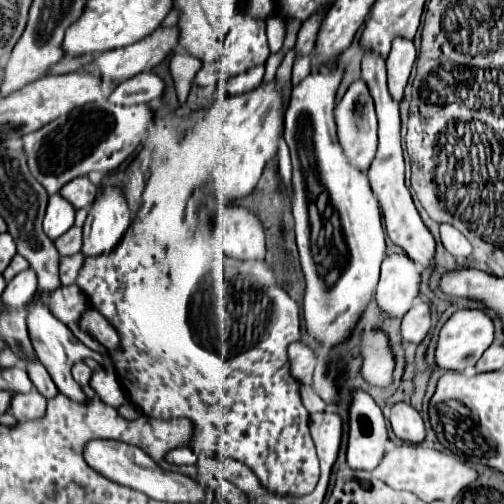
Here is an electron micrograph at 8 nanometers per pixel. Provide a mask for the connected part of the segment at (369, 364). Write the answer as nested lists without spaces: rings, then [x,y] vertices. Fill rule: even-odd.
[[[366,334],[362,342],[362,374],[372,384],[390,384],[394,358],[388,346],[388,338],[384,334]]]

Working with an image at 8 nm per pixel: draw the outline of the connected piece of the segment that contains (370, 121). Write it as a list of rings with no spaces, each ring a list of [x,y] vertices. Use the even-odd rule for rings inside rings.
[[[356,80],[342,100],[334,108],[334,120],[336,120],[336,134],[340,140],[340,146],[344,148],[344,154],[348,156],[348,162],[360,168],[360,172],[366,172],[370,168],[370,162],[374,160],[376,154],[376,112],[374,112],[374,102],[372,96],[364,84],[364,80]]]

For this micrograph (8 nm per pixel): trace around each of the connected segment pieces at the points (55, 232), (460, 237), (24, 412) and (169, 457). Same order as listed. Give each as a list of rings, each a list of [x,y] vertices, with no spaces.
[[[50,196],[46,218],[44,218],[44,232],[52,240],[60,238],[74,226],[74,214],[76,210],[72,208],[70,202],[66,202],[62,196]]]
[[[440,224],[440,238],[442,238],[444,248],[450,254],[456,254],[456,256],[466,258],[472,252],[472,246],[466,240],[466,236],[460,230],[456,230],[454,226],[450,226],[450,224]]]
[[[38,392],[14,394],[12,402],[10,402],[10,412],[12,412],[12,416],[18,422],[44,416],[44,412],[46,412],[46,398],[42,394],[38,394]]]
[[[182,446],[182,448],[170,450],[170,452],[164,456],[164,460],[166,460],[168,464],[176,464],[176,466],[192,466],[192,464],[196,464],[196,454],[194,454],[190,448]]]

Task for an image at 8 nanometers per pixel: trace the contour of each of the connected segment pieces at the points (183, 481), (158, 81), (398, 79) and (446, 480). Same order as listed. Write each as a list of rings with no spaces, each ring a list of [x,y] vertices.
[[[90,440],[84,446],[84,460],[88,466],[92,466],[96,472],[106,476],[112,482],[118,482],[122,486],[134,488],[144,492],[146,496],[162,502],[214,502],[212,492],[196,484],[190,476],[184,476],[180,472],[168,472],[160,468],[142,448],[134,444],[126,444],[120,440]]]
[[[140,72],[122,84],[110,96],[110,102],[132,106],[132,104],[148,104],[164,94],[164,80],[154,72]]]
[[[400,38],[400,40],[392,42],[392,50],[386,60],[388,92],[390,92],[392,100],[396,100],[398,104],[404,100],[404,90],[406,90],[414,60],[416,60],[416,48],[414,48],[412,40]]]
[[[400,444],[400,446],[388,448],[384,454],[384,460],[378,464],[376,470],[372,470],[372,476],[384,480],[390,488],[414,492],[424,502],[434,502],[434,500],[452,502],[460,490],[464,490],[470,482],[478,478],[476,470],[466,466],[456,454],[438,452],[418,444]]]

